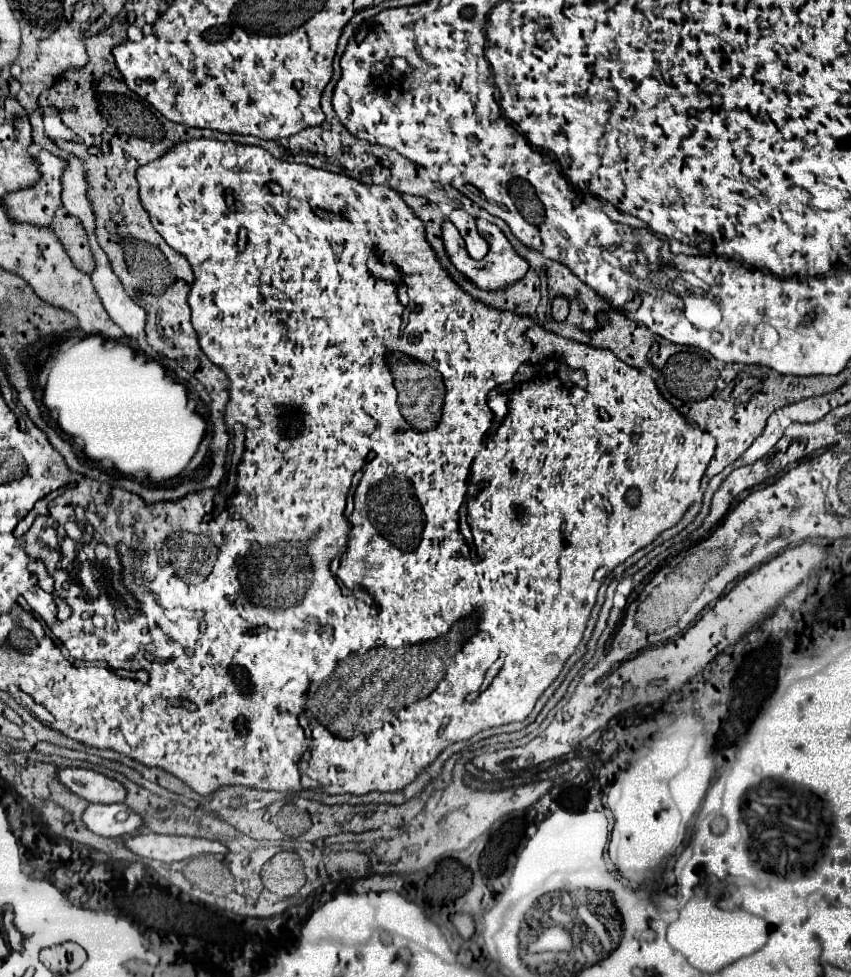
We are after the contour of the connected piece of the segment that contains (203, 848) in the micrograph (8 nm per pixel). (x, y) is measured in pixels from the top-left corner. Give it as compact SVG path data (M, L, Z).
M140 833L124 841L126 849L144 859L156 861L182 861L200 853L228 853L228 849L218 841L196 839L196 837L168 837L158 833Z

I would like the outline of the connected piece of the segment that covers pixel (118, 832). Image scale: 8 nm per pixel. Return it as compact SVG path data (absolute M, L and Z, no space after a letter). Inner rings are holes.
M124 803L114 805L88 805L82 813L82 823L96 835L124 837L142 827L142 819Z

